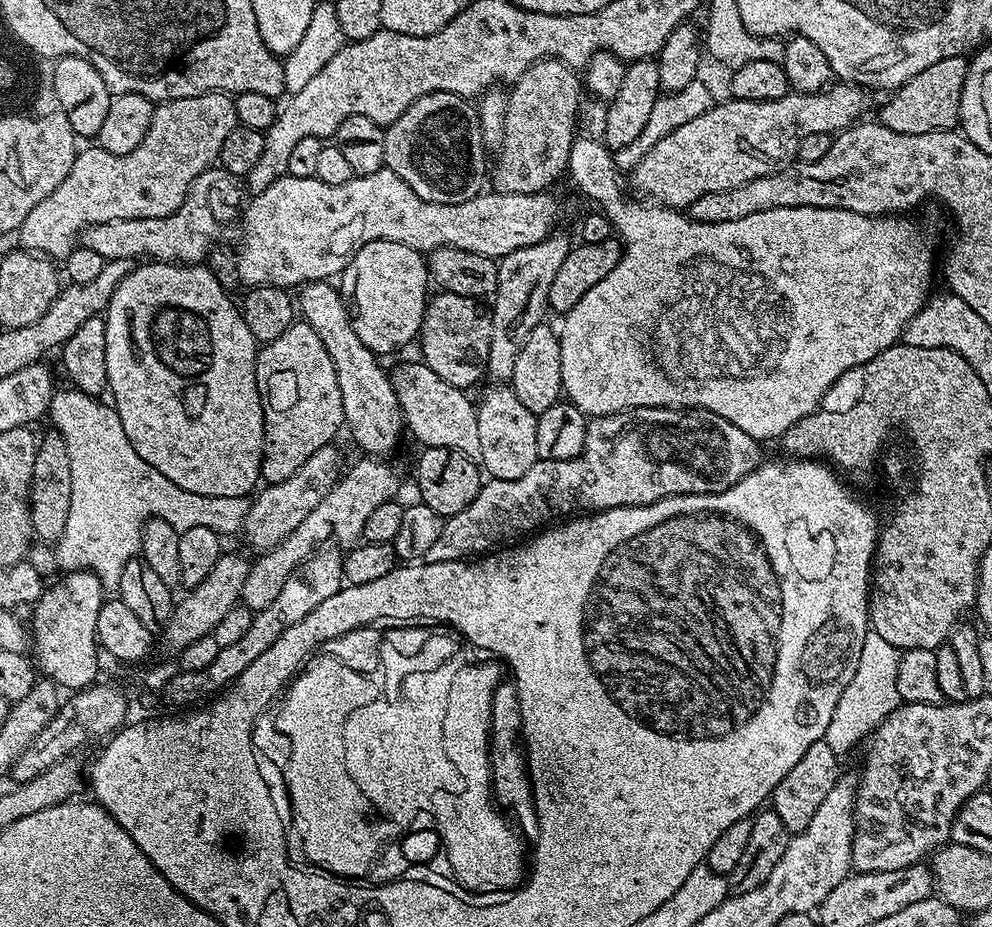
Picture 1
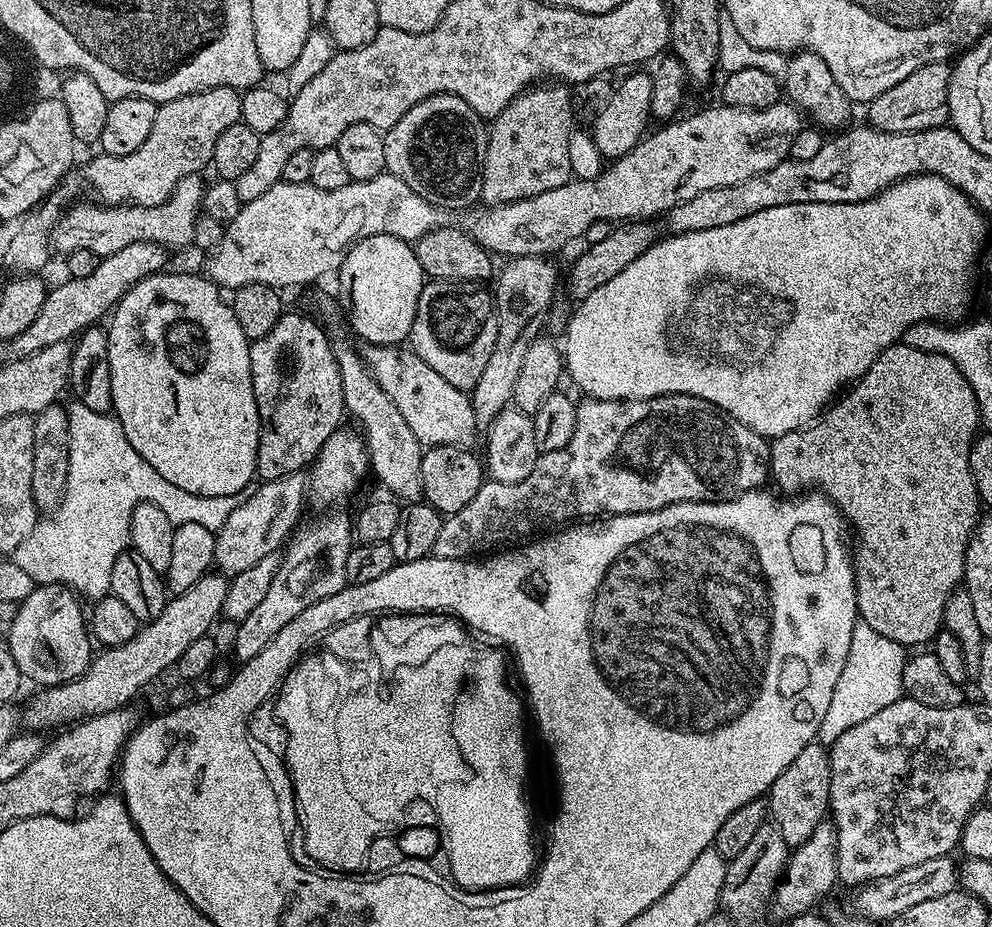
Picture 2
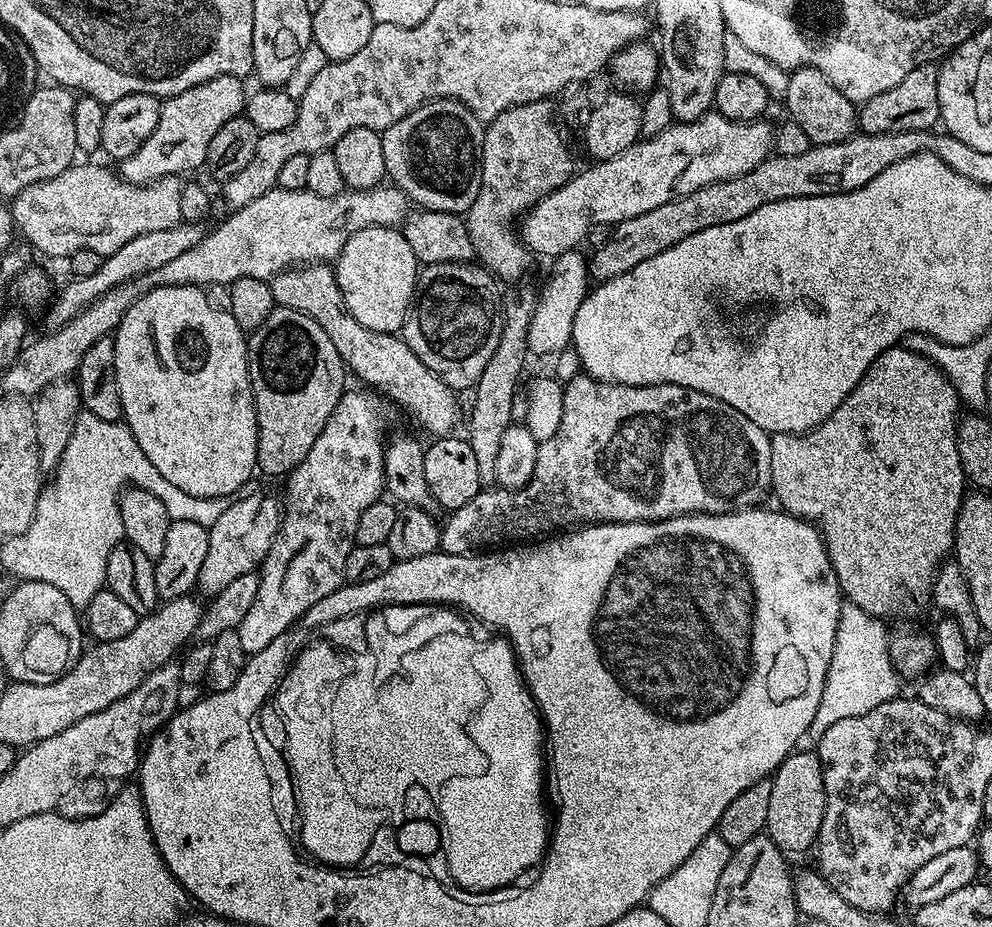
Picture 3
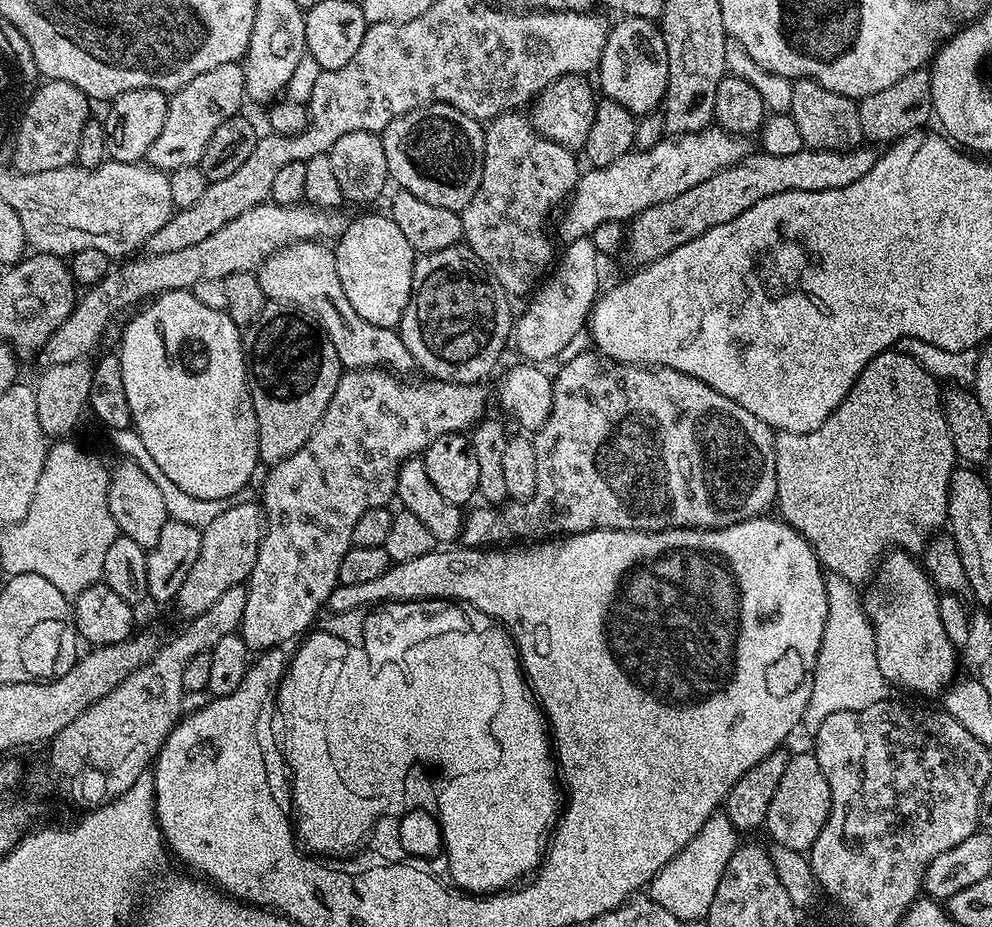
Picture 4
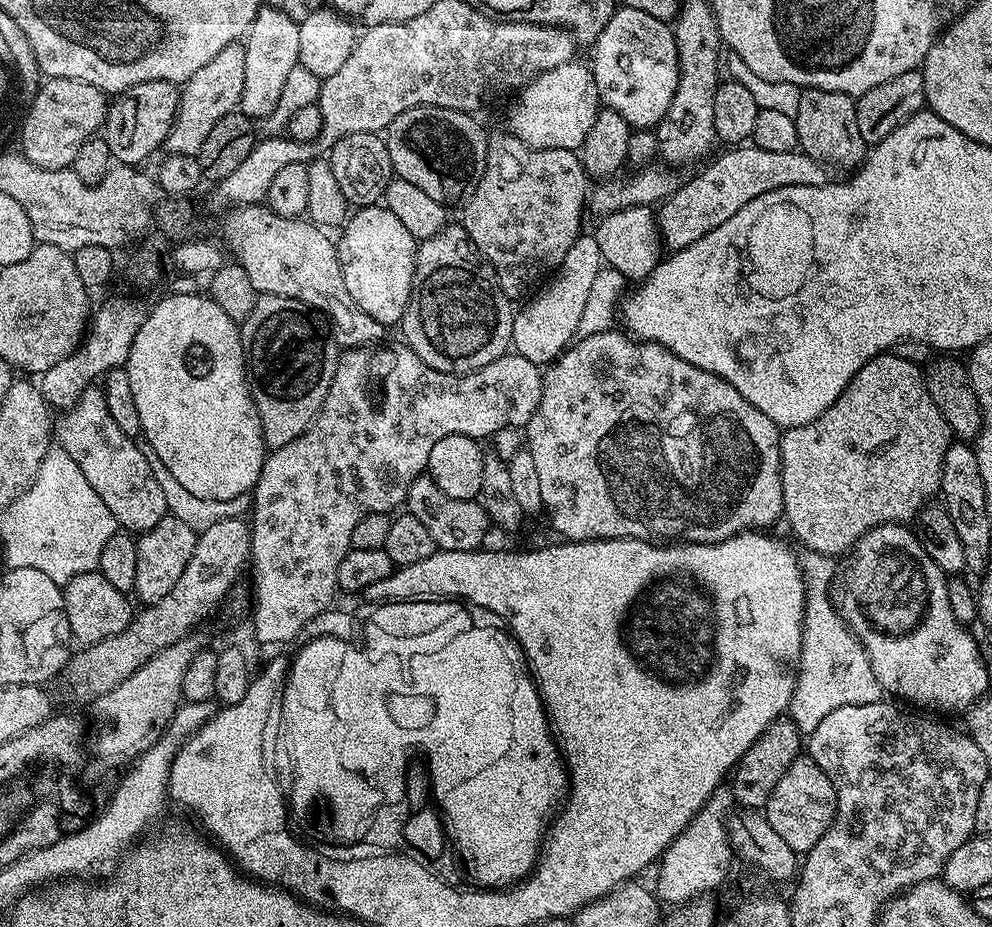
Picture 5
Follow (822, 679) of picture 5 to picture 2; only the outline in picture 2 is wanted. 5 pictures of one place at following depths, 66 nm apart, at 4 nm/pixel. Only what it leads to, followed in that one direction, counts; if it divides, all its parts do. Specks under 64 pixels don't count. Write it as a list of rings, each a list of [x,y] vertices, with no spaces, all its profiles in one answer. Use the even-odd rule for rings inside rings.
[[[857,622],[854,634],[850,638],[850,650],[846,658],[846,666],[842,666],[842,675],[834,686],[834,694],[830,697],[830,706],[822,717],[822,724],[816,735],[819,743],[830,746],[850,726],[858,726],[858,722],[866,722],[866,718],[878,714],[878,710],[886,710],[886,706],[894,706],[905,695],[902,682],[902,670],[906,659],[905,645],[894,642],[871,626]]]

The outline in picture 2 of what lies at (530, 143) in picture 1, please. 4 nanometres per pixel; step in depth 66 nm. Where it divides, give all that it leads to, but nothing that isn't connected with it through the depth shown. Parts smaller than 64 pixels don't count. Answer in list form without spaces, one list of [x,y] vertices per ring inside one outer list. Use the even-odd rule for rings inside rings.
[[[563,82],[537,83],[527,88],[521,96],[514,97],[510,106],[506,106],[506,110],[502,110],[502,114],[498,114],[491,121],[480,191],[480,200],[485,205],[509,204],[522,198],[546,194],[546,190],[554,190],[573,179],[570,170],[570,134],[574,128],[572,96],[568,92],[571,92],[569,85]]]

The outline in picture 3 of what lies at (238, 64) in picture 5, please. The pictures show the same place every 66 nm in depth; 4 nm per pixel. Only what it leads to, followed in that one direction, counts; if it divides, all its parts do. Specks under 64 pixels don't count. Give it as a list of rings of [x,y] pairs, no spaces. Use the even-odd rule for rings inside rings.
[[[219,76],[210,78],[190,90],[182,90],[182,94],[169,96],[161,103],[158,126],[154,126],[154,134],[142,142],[142,146],[130,158],[119,161],[118,172],[124,179],[132,184],[153,184],[155,180],[161,180],[167,176],[180,176],[184,172],[192,172],[195,168],[203,169],[208,159],[210,141],[214,134],[230,122],[230,118],[241,115],[246,108],[246,91],[244,92],[245,81],[239,76]]]

